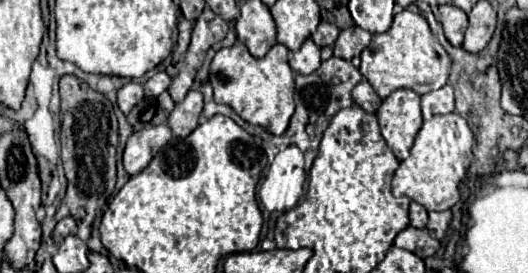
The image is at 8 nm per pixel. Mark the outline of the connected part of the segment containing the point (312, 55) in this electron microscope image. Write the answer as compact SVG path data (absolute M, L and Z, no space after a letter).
M306 39L300 51L290 53L290 67L302 75L310 75L320 67L320 49L312 39Z

